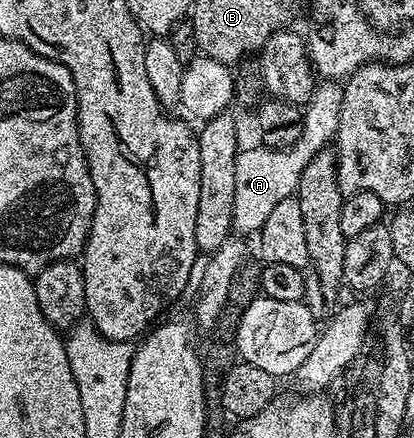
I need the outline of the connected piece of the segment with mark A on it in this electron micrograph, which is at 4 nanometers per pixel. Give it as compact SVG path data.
M326 79L315 88L310 104L304 109L302 137L289 149L243 148L236 159L236 199L232 203L234 229L239 234L257 234L264 227L268 215L282 199L295 196L302 172L321 149L327 148L337 138L342 106L342 85L337 80Z

